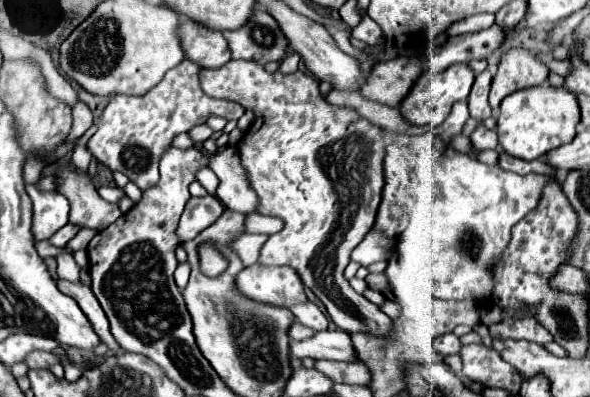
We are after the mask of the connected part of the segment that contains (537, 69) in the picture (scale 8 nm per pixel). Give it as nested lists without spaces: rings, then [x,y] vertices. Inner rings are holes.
[[[513,49],[501,57],[497,75],[491,83],[489,105],[493,111],[499,109],[499,103],[517,89],[525,85],[543,85],[547,81],[549,69],[535,57],[531,51]]]

